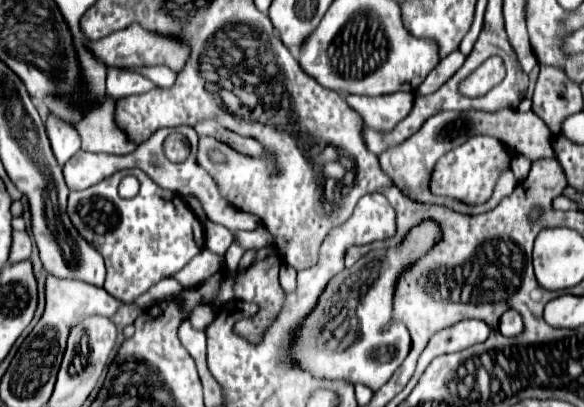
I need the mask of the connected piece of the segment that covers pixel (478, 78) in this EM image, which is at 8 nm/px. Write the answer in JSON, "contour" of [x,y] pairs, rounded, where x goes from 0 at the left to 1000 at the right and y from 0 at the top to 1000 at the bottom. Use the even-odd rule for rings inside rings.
{"contour":[[[837,143],[830,147],[807,187],[789,206],[789,226],[800,236],[827,236],[834,231],[844,211],[851,211],[865,192],[865,157],[861,147]]]}

